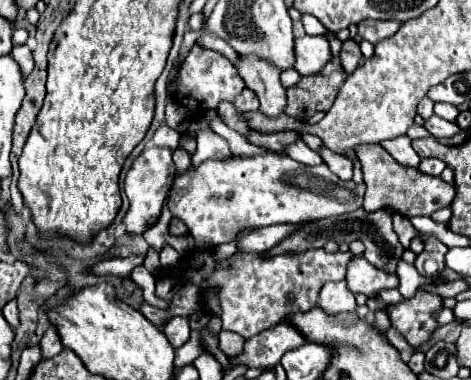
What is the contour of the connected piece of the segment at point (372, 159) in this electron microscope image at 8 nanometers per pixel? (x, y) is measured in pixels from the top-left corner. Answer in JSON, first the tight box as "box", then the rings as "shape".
{"box":[355,145,455,219],"shape":[[[359,145],[355,153],[363,167],[363,179],[367,185],[363,209],[377,211],[383,207],[401,213],[403,217],[411,219],[417,215],[431,215],[443,207],[449,207],[455,199],[455,183],[447,183],[441,177],[421,173],[417,167],[399,165],[381,145]]]}

